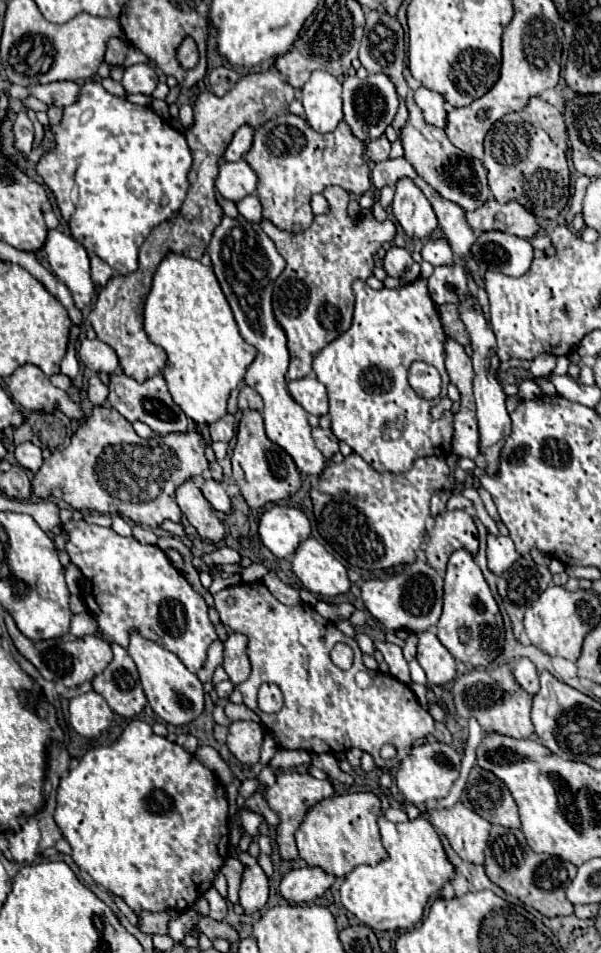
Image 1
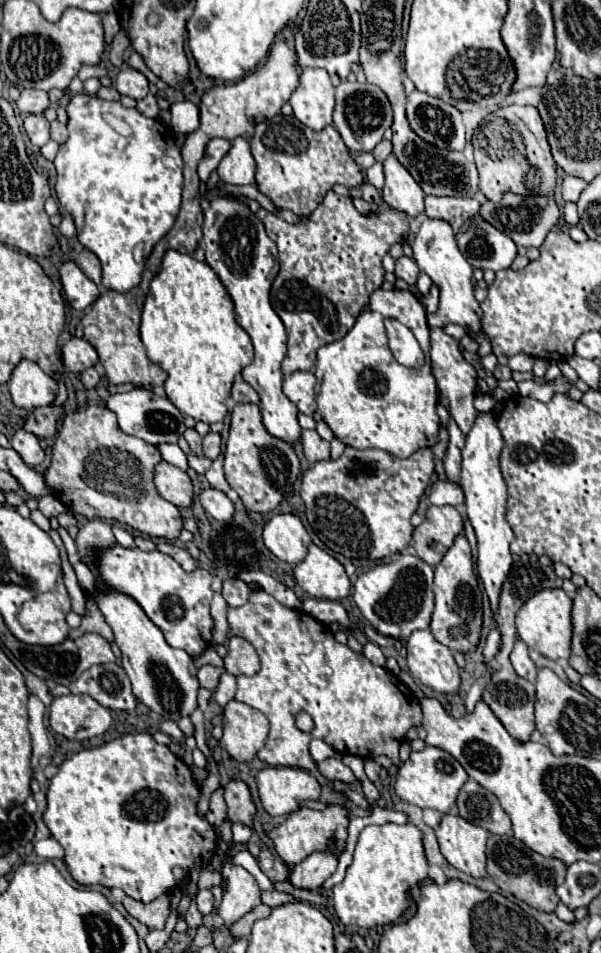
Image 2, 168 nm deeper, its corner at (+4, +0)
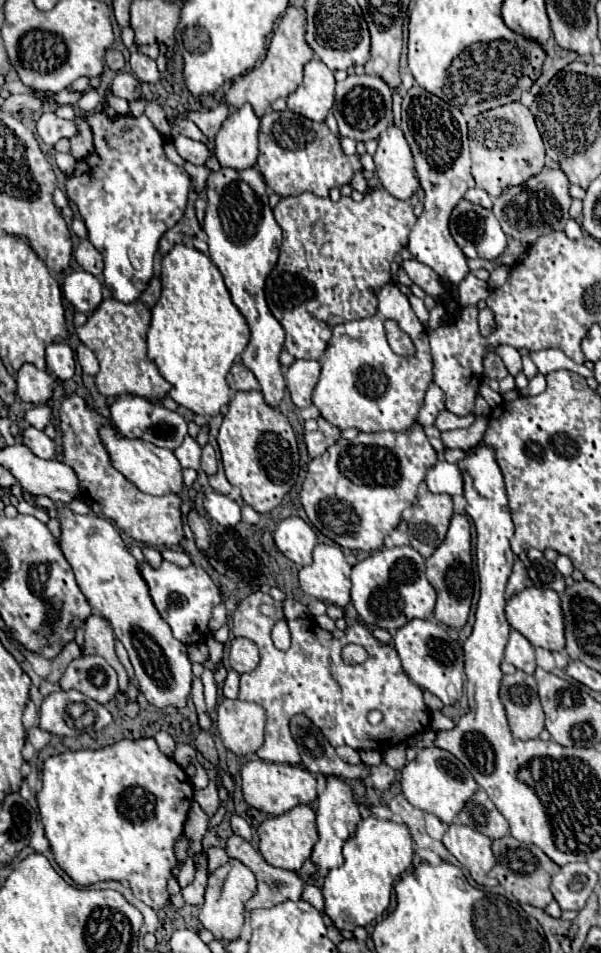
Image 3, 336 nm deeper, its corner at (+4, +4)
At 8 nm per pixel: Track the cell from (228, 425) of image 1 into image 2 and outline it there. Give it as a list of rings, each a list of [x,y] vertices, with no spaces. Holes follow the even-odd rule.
[[[209,432],[205,438],[203,438],[203,456],[209,458],[209,460],[215,460],[219,456],[219,444],[221,444],[221,436],[219,434],[213,434]]]

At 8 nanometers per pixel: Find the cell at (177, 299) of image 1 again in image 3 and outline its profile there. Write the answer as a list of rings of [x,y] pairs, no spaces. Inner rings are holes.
[[[177,244],[161,258],[161,296],[151,308],[147,356],[173,386],[169,396],[195,414],[213,418],[229,402],[227,372],[249,344],[245,316],[233,304],[219,268],[195,248]]]

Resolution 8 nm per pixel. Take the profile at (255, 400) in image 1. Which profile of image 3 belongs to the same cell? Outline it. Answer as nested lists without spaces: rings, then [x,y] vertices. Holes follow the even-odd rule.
[[[241,362],[233,364],[233,368],[227,374],[227,382],[229,382],[229,388],[233,392],[239,392],[239,390],[257,390],[259,388],[259,382],[253,376],[253,372],[247,370]]]

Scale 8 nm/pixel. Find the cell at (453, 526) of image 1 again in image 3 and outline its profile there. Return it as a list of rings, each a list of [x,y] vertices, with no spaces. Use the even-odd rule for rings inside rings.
[[[431,494],[417,498],[413,516],[409,520],[411,546],[425,558],[429,558],[437,546],[445,540],[449,522],[453,518],[453,500],[445,494]]]

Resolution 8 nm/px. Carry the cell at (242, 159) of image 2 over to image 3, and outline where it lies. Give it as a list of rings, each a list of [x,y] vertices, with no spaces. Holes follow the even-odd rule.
[[[249,104],[231,112],[215,136],[215,156],[223,168],[247,170],[257,164],[259,118]]]

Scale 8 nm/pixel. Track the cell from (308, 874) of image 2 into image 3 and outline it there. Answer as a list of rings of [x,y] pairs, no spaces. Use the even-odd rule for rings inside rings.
[[[327,778],[327,788],[325,792],[317,798],[317,830],[319,830],[319,842],[315,844],[313,852],[311,852],[311,862],[321,870],[333,870],[339,868],[343,864],[343,844],[349,836],[353,836],[355,828],[357,828],[357,820],[359,820],[359,810],[357,804],[353,800],[353,794],[349,790],[349,786],[345,786],[339,778]]]

